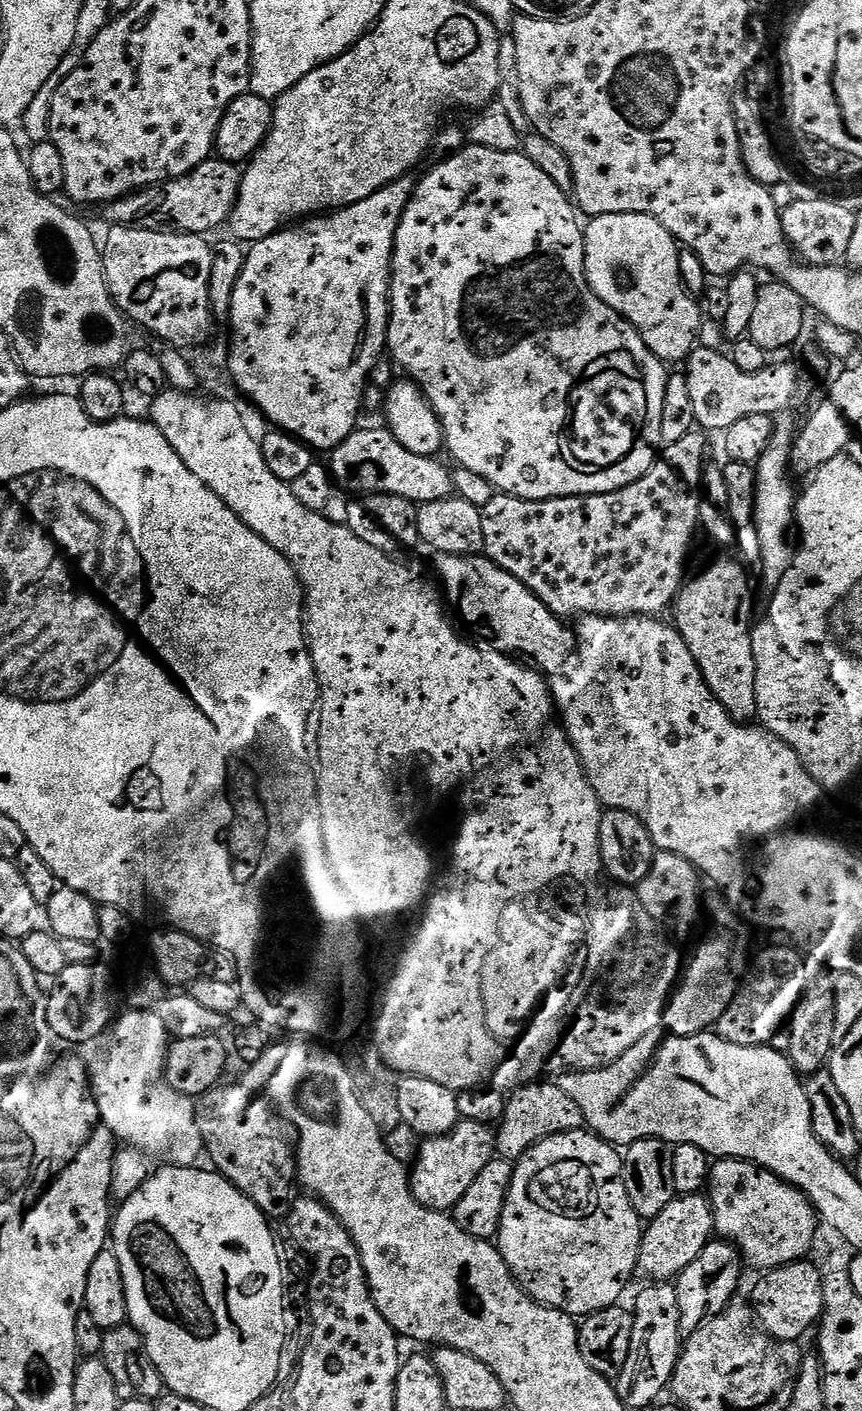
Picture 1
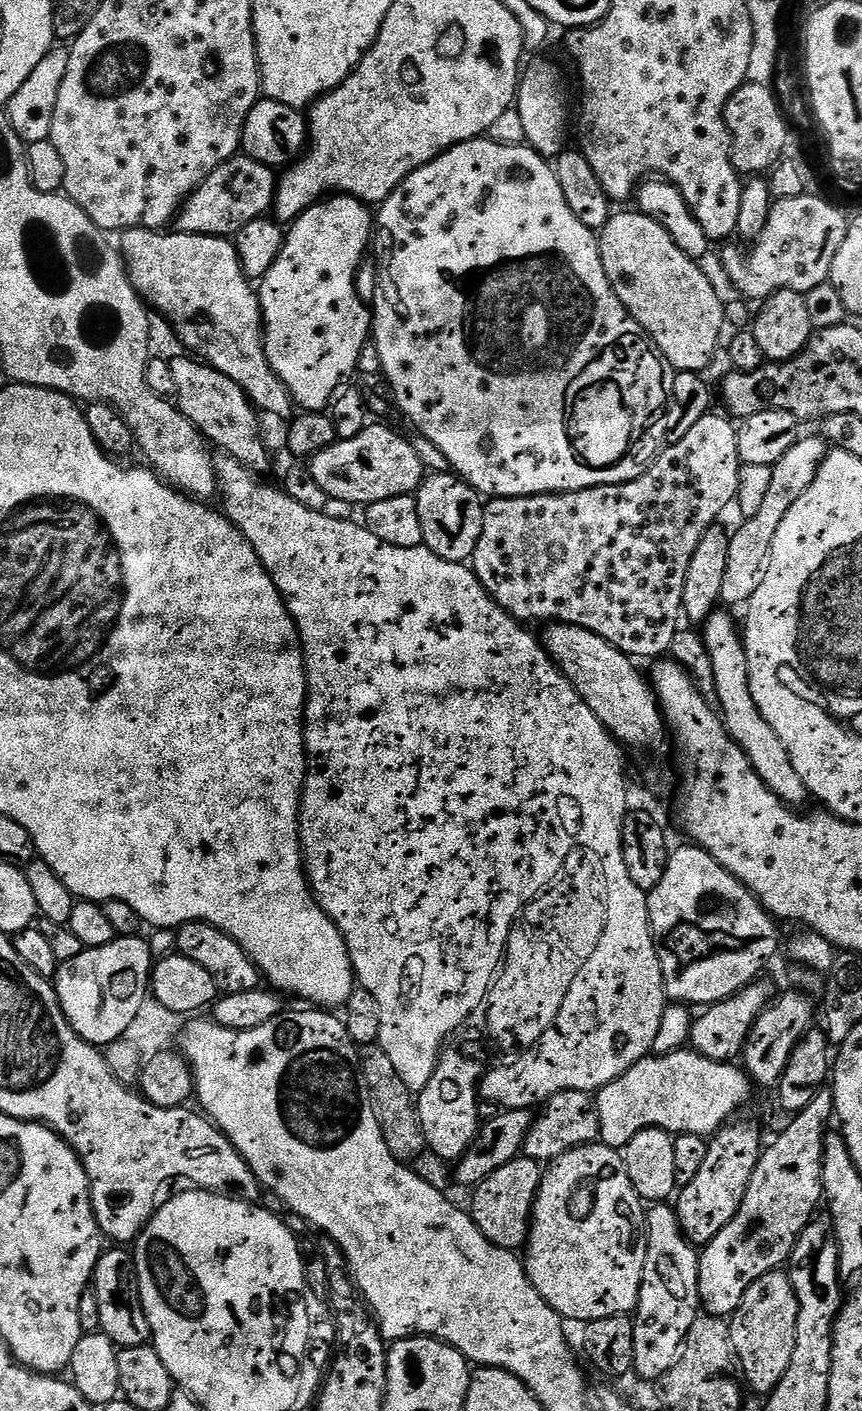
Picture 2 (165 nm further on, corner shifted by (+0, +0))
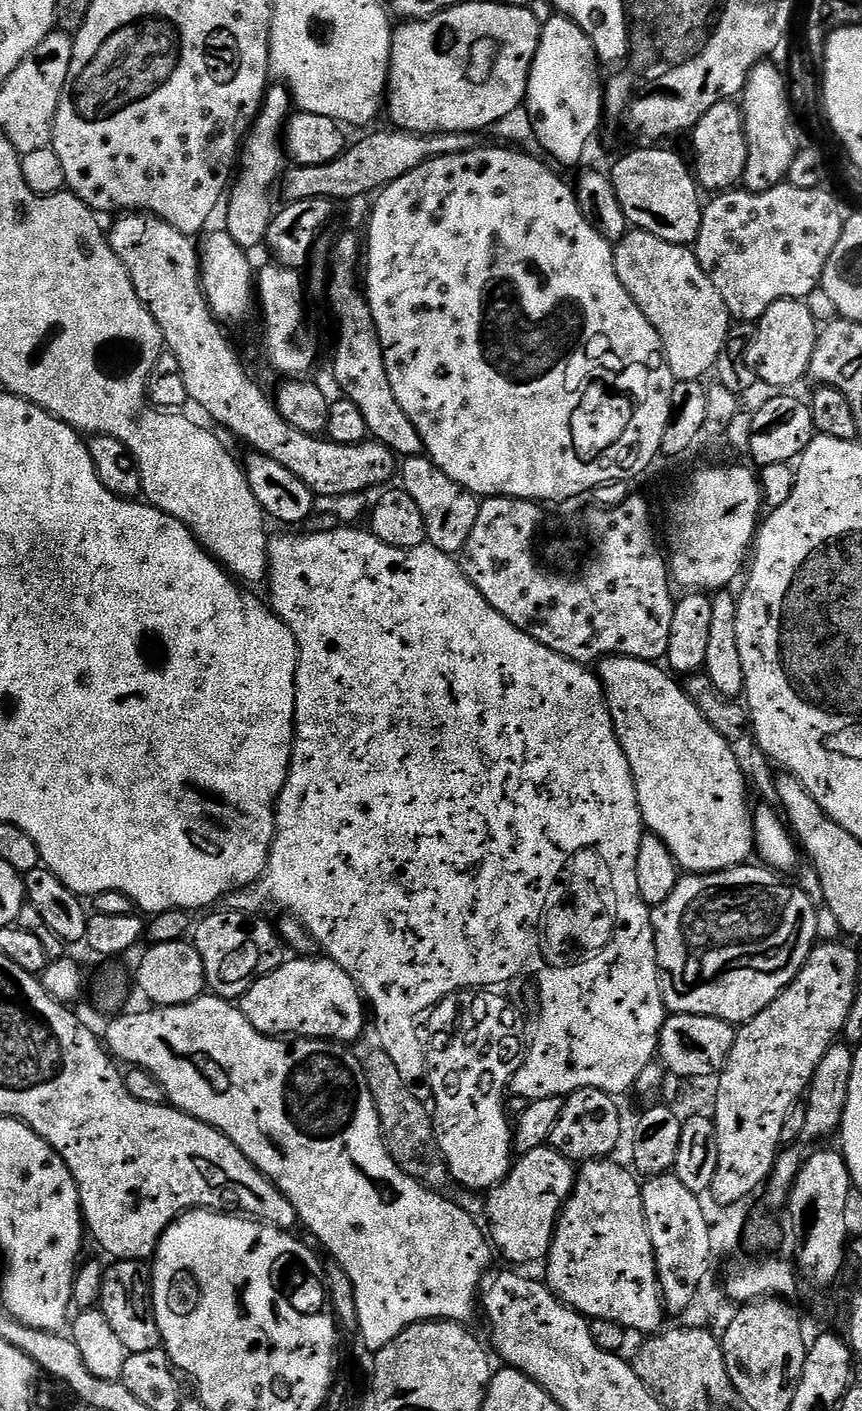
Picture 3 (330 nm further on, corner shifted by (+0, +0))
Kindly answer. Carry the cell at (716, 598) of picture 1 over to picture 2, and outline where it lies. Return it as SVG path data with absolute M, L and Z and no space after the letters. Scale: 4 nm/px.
M716 610L703 623L702 637L710 654L711 665L714 666L715 701L724 721L724 729L732 735L732 741L740 745L750 766L754 766L758 778L766 782L768 789L789 808L799 809L800 804L810 800L810 793L806 782L802 782L802 777L798 775L798 770L794 770L794 762L790 762L790 750L786 750L774 726L762 718L762 710L758 710L758 702L754 702L754 694L750 694L750 666L737 621L736 624L732 621L730 613Z

